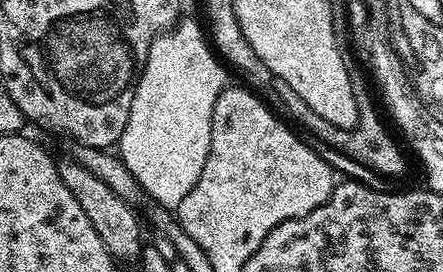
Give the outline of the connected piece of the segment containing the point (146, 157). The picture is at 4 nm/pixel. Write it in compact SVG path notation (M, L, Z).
M188 17L182 18L169 30L158 35L151 45L145 69L135 89L135 97L131 101L127 129L123 129L119 144L119 158L125 162L142 192L146 196L150 195L156 206L170 209L177 208L183 197L195 189L195 181L199 181L199 173L203 173L203 165L207 165L215 101L227 86L226 64L215 54L207 38L206 28L198 23Z

